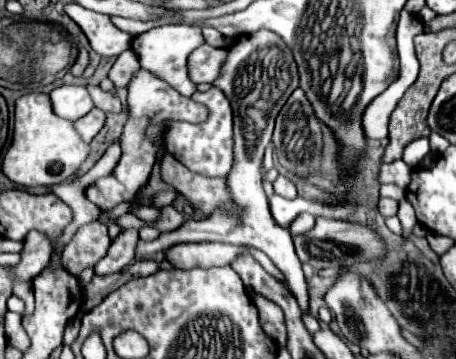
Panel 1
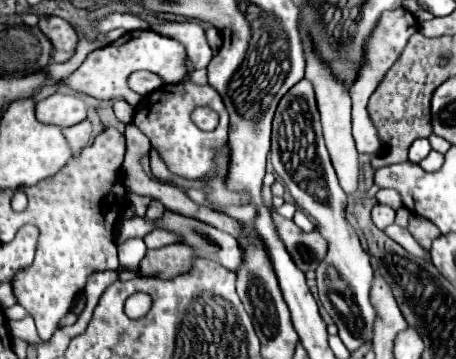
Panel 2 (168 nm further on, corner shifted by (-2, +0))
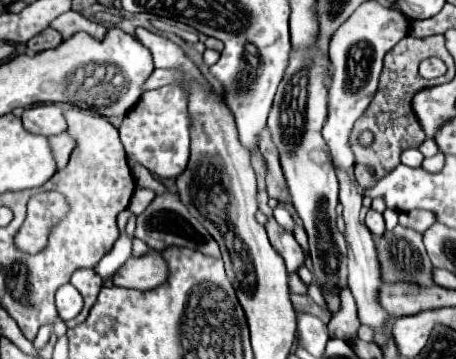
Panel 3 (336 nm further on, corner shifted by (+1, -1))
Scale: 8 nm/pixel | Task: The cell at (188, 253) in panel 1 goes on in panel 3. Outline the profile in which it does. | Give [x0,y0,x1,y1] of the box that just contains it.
[111,251,167,291]

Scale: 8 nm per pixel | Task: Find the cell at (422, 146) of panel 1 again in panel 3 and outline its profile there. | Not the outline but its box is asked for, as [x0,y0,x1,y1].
[401,149,423,167]

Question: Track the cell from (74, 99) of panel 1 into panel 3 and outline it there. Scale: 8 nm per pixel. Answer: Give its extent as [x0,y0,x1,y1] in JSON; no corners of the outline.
[21,103,67,137]

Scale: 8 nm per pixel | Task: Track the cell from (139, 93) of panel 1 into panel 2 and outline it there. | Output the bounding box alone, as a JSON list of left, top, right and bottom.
[192,106,218,130]

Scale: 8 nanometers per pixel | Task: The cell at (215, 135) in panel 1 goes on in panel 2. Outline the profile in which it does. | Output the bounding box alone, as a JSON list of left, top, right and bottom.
[134,78,228,178]

